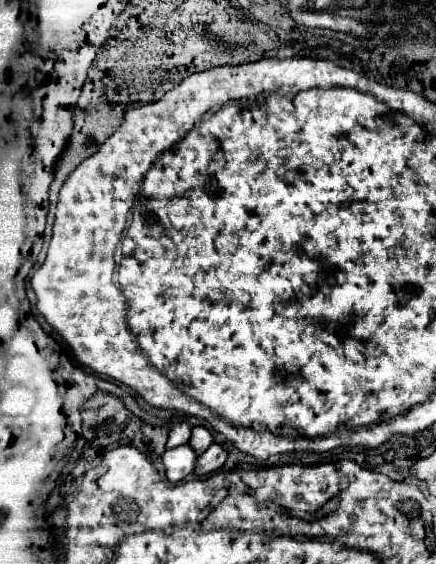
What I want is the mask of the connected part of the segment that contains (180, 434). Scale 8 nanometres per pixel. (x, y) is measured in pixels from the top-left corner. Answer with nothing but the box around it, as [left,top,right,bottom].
[166,422,192,448]

